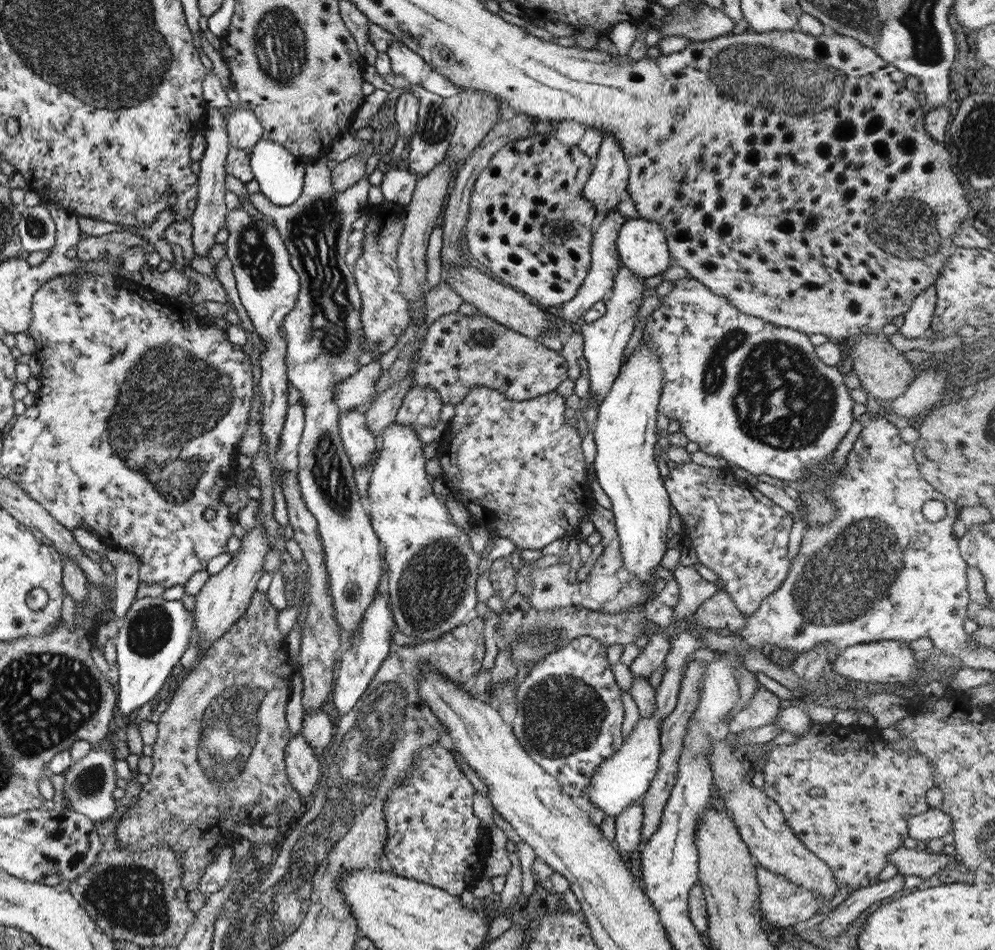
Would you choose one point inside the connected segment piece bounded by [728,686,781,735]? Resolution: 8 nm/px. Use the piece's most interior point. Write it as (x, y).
(764, 706)

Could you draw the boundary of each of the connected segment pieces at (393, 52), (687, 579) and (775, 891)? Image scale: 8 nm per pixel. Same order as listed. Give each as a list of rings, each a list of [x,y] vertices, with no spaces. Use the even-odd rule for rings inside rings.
[[[397,40],[390,42],[385,54],[389,57],[391,72],[402,76],[411,84],[420,84],[419,74],[424,60],[419,55]]]
[[[673,567],[670,573],[677,583],[679,592],[677,605],[673,609],[672,622],[693,614],[696,608],[714,593],[715,589],[719,590],[718,586],[701,578],[697,571]]]
[[[763,867],[756,870],[756,883],[760,916],[775,928],[790,928],[797,922],[815,916],[815,912],[826,904],[815,893]]]

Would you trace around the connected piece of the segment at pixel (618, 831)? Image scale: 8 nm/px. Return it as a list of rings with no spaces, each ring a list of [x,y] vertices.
[[[634,802],[626,806],[614,818],[615,840],[618,850],[631,854],[637,849],[640,842],[639,833],[641,833],[641,819],[643,819],[643,809],[639,802]]]

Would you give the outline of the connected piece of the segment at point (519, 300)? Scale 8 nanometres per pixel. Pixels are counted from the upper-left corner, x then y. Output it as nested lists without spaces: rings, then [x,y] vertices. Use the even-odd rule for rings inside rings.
[[[441,263],[439,270],[440,280],[445,280],[445,284],[449,284],[464,302],[472,304],[479,312],[496,320],[504,327],[510,328],[529,339],[539,337],[539,335],[550,330],[550,321],[545,319],[543,311],[529,302],[529,298],[522,292],[504,286],[470,266],[443,265]]]

